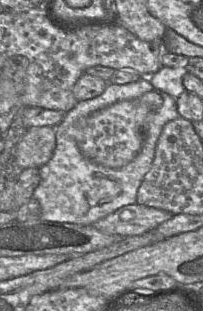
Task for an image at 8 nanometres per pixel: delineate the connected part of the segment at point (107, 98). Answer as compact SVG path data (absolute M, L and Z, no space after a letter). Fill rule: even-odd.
M142 77L138 81L123 85L108 83L101 95L78 102L73 109L65 113L61 123L55 127L56 147L54 154L46 165L39 168L41 179L33 193L33 198L41 206L41 221L92 226L96 221L119 208L136 203L138 189L144 176L151 168L163 127L169 121L180 116L176 100L167 93L160 93L163 103L157 111L147 116L146 133L139 153L131 162L118 169L108 168L87 159L81 153L75 139L71 137L71 127L79 119L100 109L120 101L138 98L153 90L148 77Z

